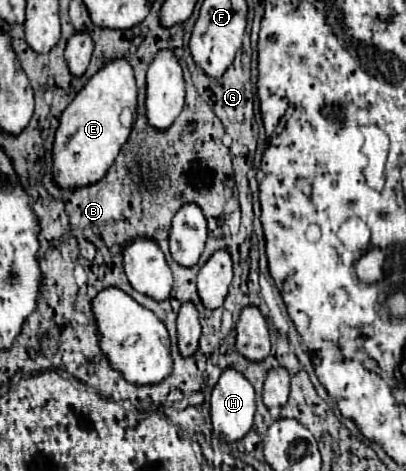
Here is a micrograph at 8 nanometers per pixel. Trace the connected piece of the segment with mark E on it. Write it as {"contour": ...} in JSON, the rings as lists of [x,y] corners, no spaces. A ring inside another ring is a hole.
{"contour":[[[113,60],[105,64],[61,112],[53,142],[53,182],[57,186],[65,190],[83,188],[99,182],[107,174],[131,132],[129,128],[121,126],[119,120],[125,108],[131,112],[137,108],[133,68],[127,60]]]}

